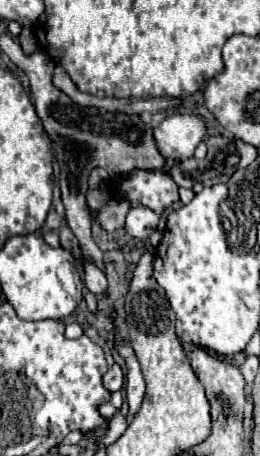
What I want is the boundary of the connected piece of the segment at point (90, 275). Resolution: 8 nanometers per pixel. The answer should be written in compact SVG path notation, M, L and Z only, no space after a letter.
M85 265L85 285L89 291L103 291L107 295L107 277L95 265Z

